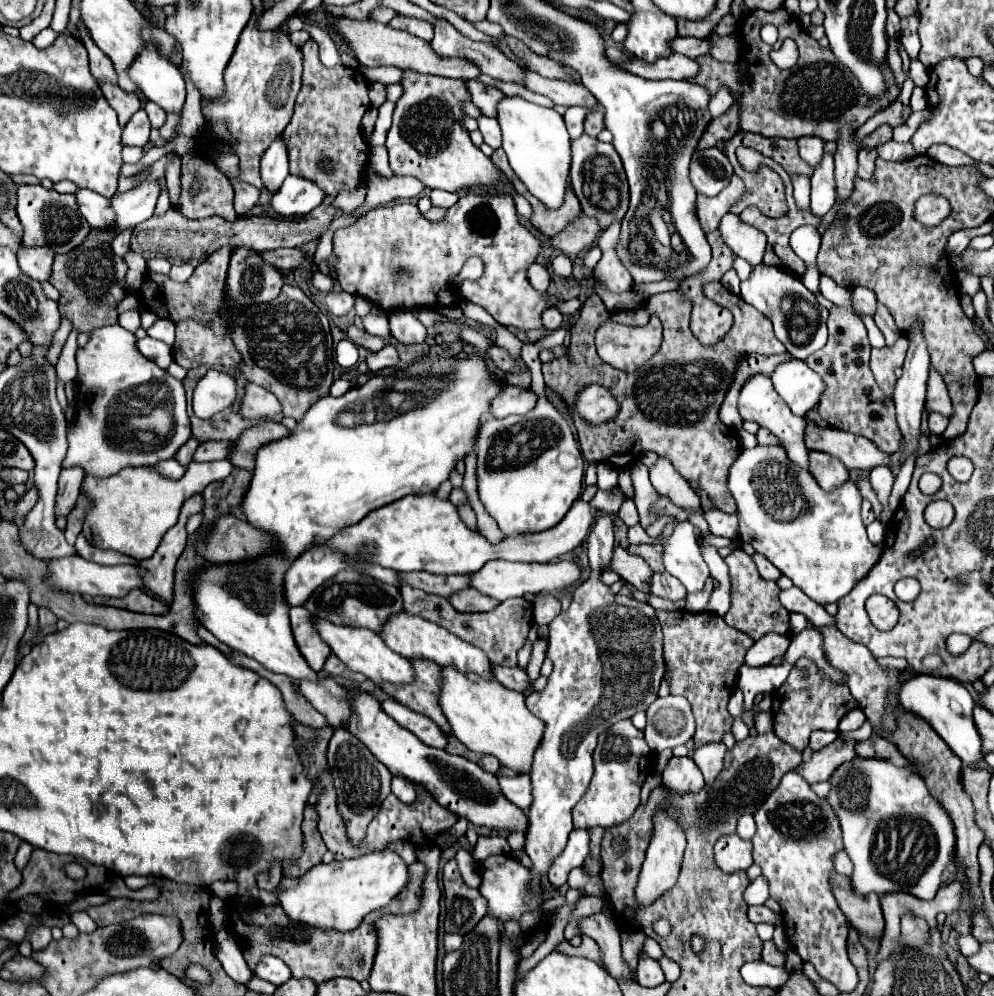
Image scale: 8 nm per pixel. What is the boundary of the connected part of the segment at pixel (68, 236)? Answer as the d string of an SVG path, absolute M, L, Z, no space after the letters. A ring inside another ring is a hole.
M18 186L16 216L24 226L24 236L22 236L24 246L28 248L48 246L56 254L66 254L72 248L80 246L86 240L88 232L92 230L90 224L84 220L84 216L80 216L74 194L60 194L44 186Z

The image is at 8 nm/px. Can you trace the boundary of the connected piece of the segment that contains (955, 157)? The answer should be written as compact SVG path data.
M945 144L933 145L928 149L927 155L948 166L956 167L974 163L974 160L966 154Z

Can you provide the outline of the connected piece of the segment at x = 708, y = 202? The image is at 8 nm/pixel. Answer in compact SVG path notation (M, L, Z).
M734 176L732 182L718 194L718 196L698 196L698 202L696 202L696 214L698 214L698 220L700 220L700 226L704 232L712 232L718 228L720 220L724 214L730 212L730 208L744 196L746 188L744 188L744 182Z

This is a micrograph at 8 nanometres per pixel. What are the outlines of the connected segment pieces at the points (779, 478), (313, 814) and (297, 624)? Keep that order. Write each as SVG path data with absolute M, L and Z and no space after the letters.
M756 446L752 450L742 450L738 460L730 468L728 488L738 502L740 514L740 540L764 554L784 576L788 576L794 586L798 586L814 602L826 606L838 602L848 594L854 584L880 560L880 548L866 538L866 528L860 518L862 496L854 482L842 484L834 492L824 492L814 476L796 464L792 464L782 446Z
M308 806L304 810L304 822L302 822L302 834L304 834L304 852L300 856L300 860L296 860L296 864L288 864L284 862L282 866L282 876L286 878L294 878L294 876L302 876L308 868L316 866L324 852L326 852L326 846L320 838L320 832L316 828L318 824L318 812L314 806Z
M296 606L290 610L290 622L292 622L292 632L296 638L296 644L310 664L312 670L320 672L324 666L324 660L332 654L328 644L320 640L320 634L316 632L316 626L312 622L312 616L304 606Z

